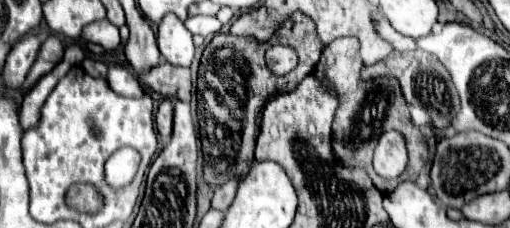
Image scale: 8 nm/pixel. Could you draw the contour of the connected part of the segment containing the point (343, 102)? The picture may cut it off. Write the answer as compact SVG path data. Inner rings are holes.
M345 37L345 39L335 39L329 47L323 49L323 55L313 71L313 75L317 79L327 79L333 85L333 91L337 93L339 99L339 107L335 111L335 119L333 119L333 155L339 163L347 165L347 167L361 167L367 171L367 175L373 179L373 183L385 193L385 191L393 191L397 187L399 181L417 181L417 175L421 173L421 169L425 167L427 161L427 145L423 135L419 133L419 129L409 123L409 105L407 101L401 97L401 89L397 85L397 81L393 77L381 77L381 79L373 79L373 81L361 81L361 57L357 53L357 39L355 37ZM385 131L399 131L405 141L407 141L407 155L409 155L409 163L407 169L403 171L401 177L397 179L381 179L371 165L373 159L373 149L377 147L379 137Z

